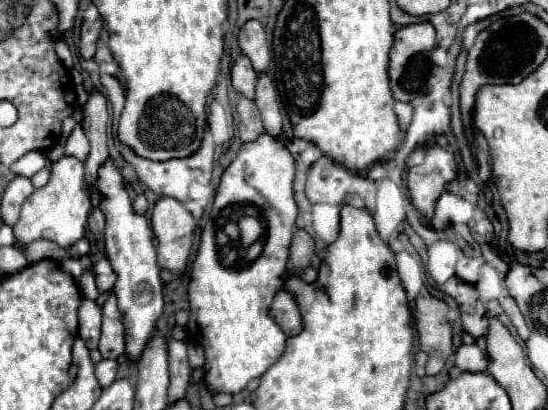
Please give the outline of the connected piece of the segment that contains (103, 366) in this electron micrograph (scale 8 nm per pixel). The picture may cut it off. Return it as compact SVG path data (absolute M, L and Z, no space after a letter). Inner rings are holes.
M103 359L103 361L99 361L95 367L97 367L99 385L101 385L101 387L109 387L109 385L115 381L115 375L117 375L117 361L113 361L113 359Z

